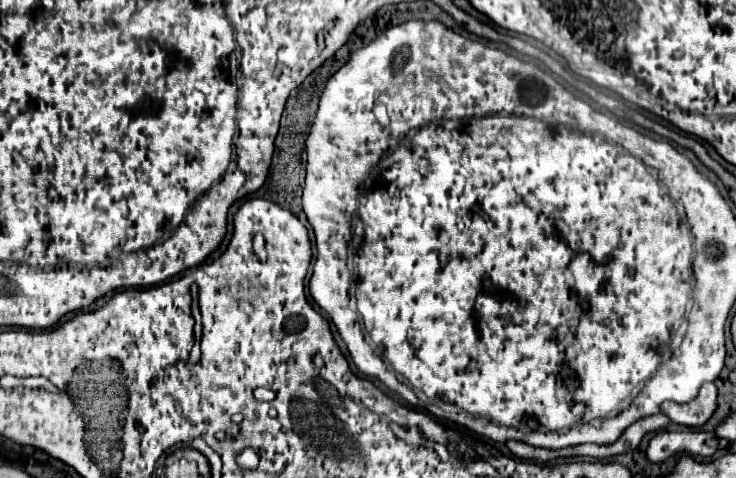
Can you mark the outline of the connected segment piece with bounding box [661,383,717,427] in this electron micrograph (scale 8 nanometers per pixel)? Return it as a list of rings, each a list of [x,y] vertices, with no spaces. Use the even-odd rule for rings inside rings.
[[[705,383],[699,391],[699,395],[691,401],[691,403],[673,403],[673,401],[665,401],[661,411],[679,425],[687,425],[687,427],[701,427],[709,421],[709,417],[715,413],[717,409],[717,387],[715,383]]]

